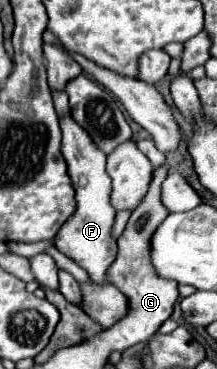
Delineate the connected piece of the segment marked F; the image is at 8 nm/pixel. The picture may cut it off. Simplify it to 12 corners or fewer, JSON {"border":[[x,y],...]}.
{"border":[[60,122],[76,192],[54,246],[94,284],[118,256],[106,154]]}

